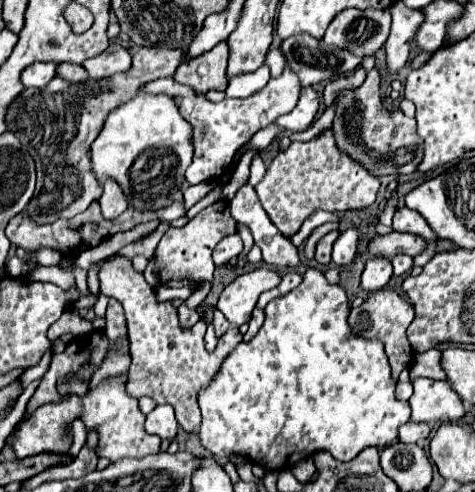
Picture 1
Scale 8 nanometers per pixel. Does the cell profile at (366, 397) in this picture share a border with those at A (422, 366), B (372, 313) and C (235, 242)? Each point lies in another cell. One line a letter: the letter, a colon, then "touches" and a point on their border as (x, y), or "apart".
A: apart
B: touches (371, 339)
C: apart

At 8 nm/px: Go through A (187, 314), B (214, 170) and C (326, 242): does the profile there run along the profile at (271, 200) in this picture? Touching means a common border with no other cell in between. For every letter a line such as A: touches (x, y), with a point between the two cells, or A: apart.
A: apart
B: apart
C: apart

